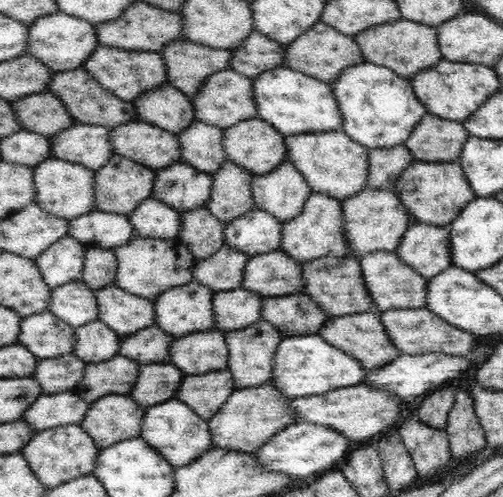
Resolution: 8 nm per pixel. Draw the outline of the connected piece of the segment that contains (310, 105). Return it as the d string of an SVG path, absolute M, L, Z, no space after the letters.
M276 67L252 78L252 88L256 96L256 118L268 122L282 136L300 133L334 133L342 131L342 114L328 83L318 81L303 72Z

